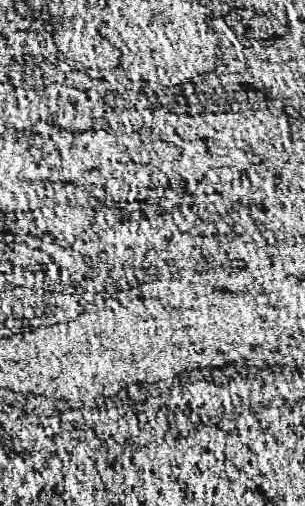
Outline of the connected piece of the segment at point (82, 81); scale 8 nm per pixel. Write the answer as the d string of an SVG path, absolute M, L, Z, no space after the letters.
M70 70L64 78L66 78L66 86L72 86L76 90L88 90L92 82L84 72L76 72L76 70Z

